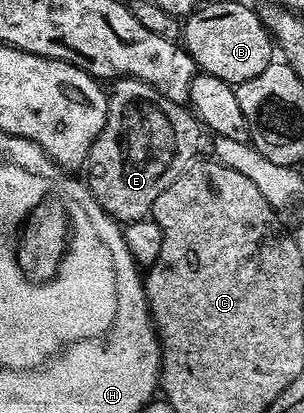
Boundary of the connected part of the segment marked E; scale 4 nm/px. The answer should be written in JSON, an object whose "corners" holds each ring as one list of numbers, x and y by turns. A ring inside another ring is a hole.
{"corners":[[133,76,117,79,113,84,106,122,94,146,90,146,86,183,102,210,126,225,131,220,145,219,158,194,197,159,202,125,185,105,170,102,170,98]]}

